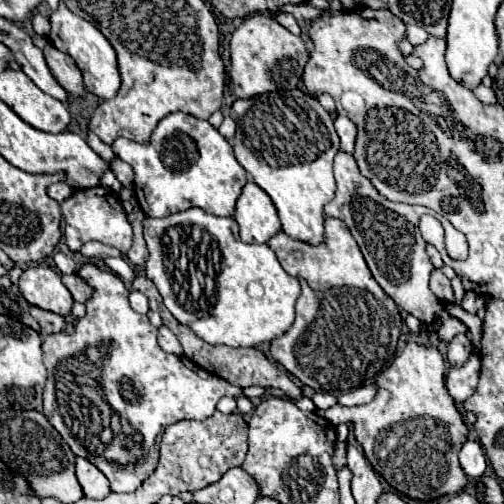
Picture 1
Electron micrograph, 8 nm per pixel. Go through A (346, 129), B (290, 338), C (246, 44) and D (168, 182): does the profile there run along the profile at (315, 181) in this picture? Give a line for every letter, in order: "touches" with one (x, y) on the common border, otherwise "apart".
A: touches (337, 134)
B: touches (305, 241)
C: touches (269, 91)
D: touches (238, 161)

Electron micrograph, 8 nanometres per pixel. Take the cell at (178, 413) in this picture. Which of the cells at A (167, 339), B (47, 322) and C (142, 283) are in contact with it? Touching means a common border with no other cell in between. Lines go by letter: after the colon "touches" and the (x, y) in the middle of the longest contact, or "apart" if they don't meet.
A: touches (164, 349)
B: touches (53, 333)
C: touches (226, 380)

